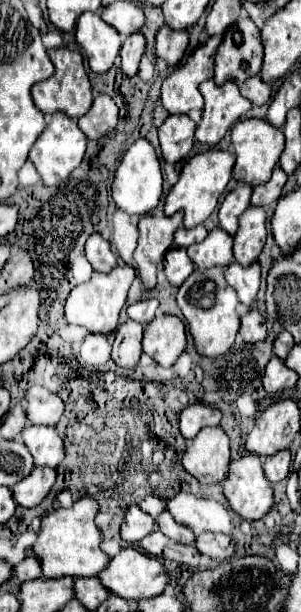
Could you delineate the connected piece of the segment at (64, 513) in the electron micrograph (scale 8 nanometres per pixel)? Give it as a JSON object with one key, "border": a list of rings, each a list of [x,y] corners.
{"border":[[[79,498],[73,508],[57,508],[43,518],[43,528],[33,544],[33,552],[41,558],[43,574],[47,578],[63,578],[63,576],[99,576],[99,572],[109,564],[109,556],[101,550],[101,530],[95,524],[95,516],[99,512],[99,504],[93,498]]]}

